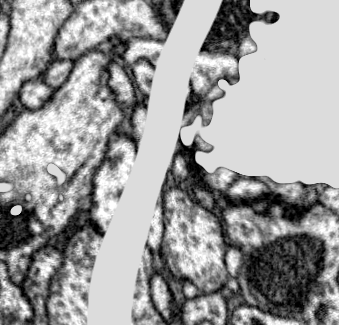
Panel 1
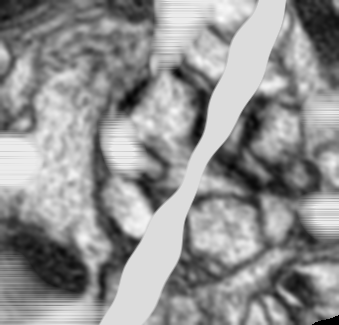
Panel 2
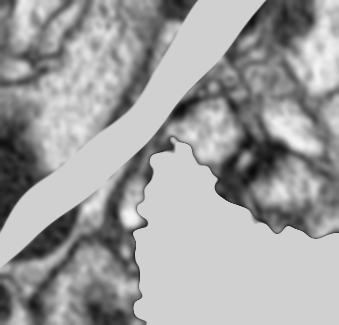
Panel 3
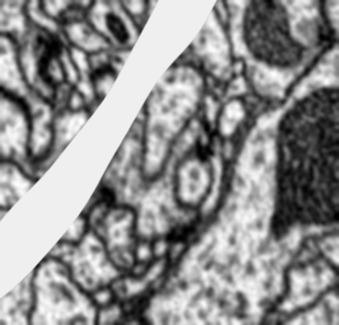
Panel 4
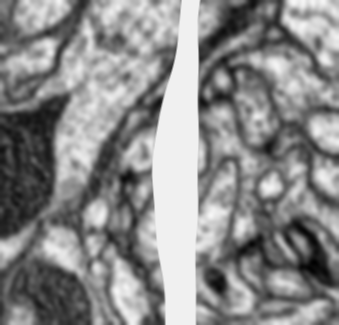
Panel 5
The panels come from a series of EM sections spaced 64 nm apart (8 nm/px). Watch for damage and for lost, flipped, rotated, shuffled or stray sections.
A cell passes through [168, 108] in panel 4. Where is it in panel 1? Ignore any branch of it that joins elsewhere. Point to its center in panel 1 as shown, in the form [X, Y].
[194, 243]

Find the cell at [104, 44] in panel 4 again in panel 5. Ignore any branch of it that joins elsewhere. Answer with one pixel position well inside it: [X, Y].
[289, 283]

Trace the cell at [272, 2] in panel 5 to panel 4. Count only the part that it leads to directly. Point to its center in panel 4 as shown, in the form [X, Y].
[109, 316]

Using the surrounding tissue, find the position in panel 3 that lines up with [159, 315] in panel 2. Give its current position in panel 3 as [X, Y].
[84, 284]

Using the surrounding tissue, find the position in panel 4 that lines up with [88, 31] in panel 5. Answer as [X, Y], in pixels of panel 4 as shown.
[256, 312]

